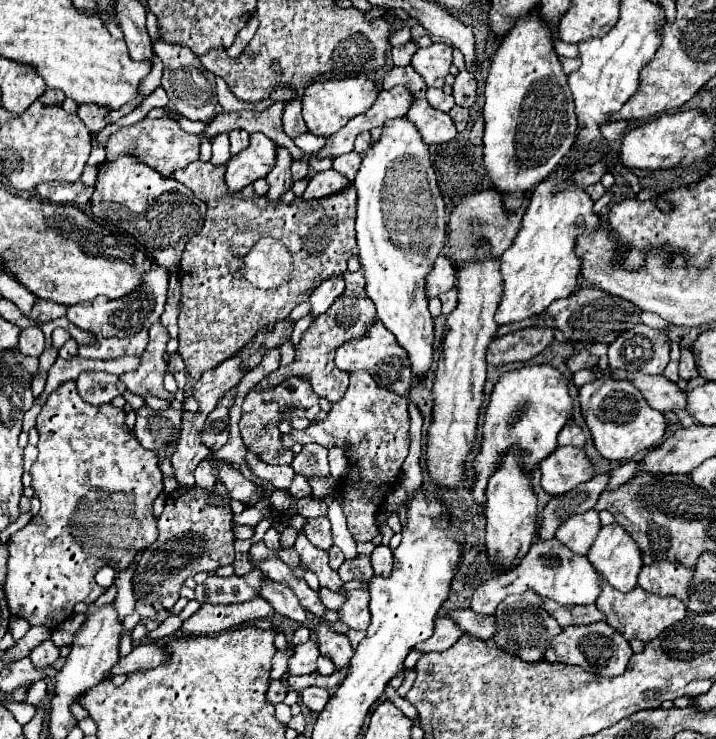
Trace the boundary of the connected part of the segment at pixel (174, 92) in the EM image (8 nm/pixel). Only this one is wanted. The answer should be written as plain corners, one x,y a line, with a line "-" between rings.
156,41
154,43
154,53
162,59
164,63
164,75
162,75
162,87
166,89
170,101
174,103
176,111
182,113
184,117
192,119
192,121
200,121
200,123
212,123
212,119
216,117
216,105
218,105
218,97
216,97
216,81
212,71
204,69
204,65
200,63
200,59
188,49
188,47
180,47
180,45
170,45
164,41

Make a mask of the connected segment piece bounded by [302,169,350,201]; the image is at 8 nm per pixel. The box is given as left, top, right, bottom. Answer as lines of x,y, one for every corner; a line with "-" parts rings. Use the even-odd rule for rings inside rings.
328,169
328,171
322,171
322,173
316,173
310,181
308,181
308,187
302,195
302,199
320,199
320,197
326,197
326,195
332,195
336,191
342,191
344,187
348,187
350,181
344,179
344,175
340,175
338,171
334,169

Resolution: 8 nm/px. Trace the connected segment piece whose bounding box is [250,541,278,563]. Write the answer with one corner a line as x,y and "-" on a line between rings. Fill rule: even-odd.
262,541
252,545
252,549
250,549
250,555
252,555
254,563
260,563
260,561
264,561
264,559
272,559
272,557
276,557
276,559
278,559
278,551
272,551
272,549
268,549
268,547
266,547

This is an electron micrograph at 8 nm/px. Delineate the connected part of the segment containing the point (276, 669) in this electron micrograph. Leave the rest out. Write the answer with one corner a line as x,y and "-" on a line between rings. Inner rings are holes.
290,649
286,651
286,653
280,653
278,651
278,655
272,659
272,671
270,671
270,681
276,681
276,679
280,679
284,673
286,673
286,659
290,657

